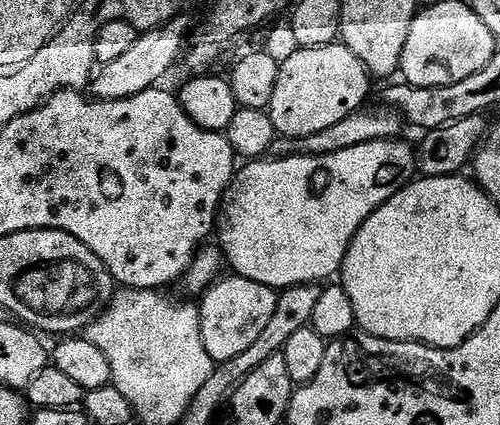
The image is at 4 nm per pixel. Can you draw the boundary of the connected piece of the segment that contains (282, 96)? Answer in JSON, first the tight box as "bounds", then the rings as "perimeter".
{"bounds":[269,43,372,139],"perimeter":[[[335,43],[315,49],[295,48],[279,64],[276,91],[272,91],[269,115],[275,134],[286,139],[301,139],[340,123],[367,104],[372,78],[356,55],[344,44]]]}

